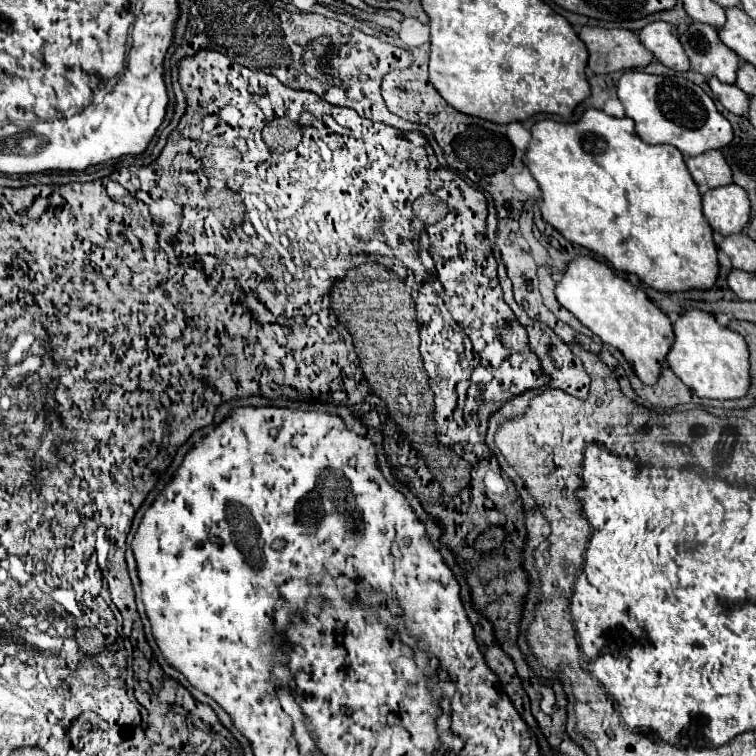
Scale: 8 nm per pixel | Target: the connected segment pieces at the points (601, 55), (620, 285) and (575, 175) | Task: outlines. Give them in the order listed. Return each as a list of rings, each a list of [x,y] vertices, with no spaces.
[[[584,25],[580,39],[588,49],[588,67],[592,73],[612,73],[620,69],[642,67],[652,61],[652,53],[628,29],[604,29]]]
[[[576,255],[566,265],[554,293],[558,303],[566,307],[582,325],[626,357],[642,383],[652,385],[658,379],[660,365],[672,347],[674,331],[670,319],[646,297],[642,289],[618,277],[606,263],[600,263],[588,255]]]
[[[586,109],[582,117],[574,123],[562,123],[554,119],[542,119],[532,125],[532,139],[528,143],[526,155],[524,155],[524,165],[530,169],[532,177],[538,181],[540,191],[542,191],[542,201],[540,201],[540,213],[546,223],[550,223],[554,229],[558,229],[568,241],[578,243],[598,255],[602,255],[616,271],[622,273],[636,273],[644,283],[658,291],[686,291],[686,289],[710,289],[718,277],[718,257],[716,257],[716,245],[712,241],[712,227],[708,225],[706,217],[702,215],[702,205],[700,205],[700,191],[696,183],[692,181],[682,153],[672,147],[672,145],[648,145],[644,143],[636,131],[634,131],[634,121],[628,117],[610,117],[604,111],[598,109]]]

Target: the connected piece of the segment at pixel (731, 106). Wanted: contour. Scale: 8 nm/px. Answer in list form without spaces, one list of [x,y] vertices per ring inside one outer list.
[[[708,77],[708,85],[712,89],[712,97],[720,101],[728,111],[732,111],[734,115],[746,115],[748,95],[742,89],[738,89],[736,85],[720,83],[716,77]]]

